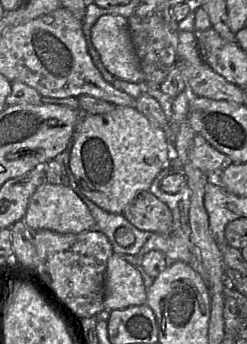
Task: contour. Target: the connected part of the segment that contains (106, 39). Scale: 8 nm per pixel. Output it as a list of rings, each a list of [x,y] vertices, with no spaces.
[[[101,16],[91,29],[91,39],[103,65],[115,78],[145,84],[145,74],[131,40],[127,18]]]

